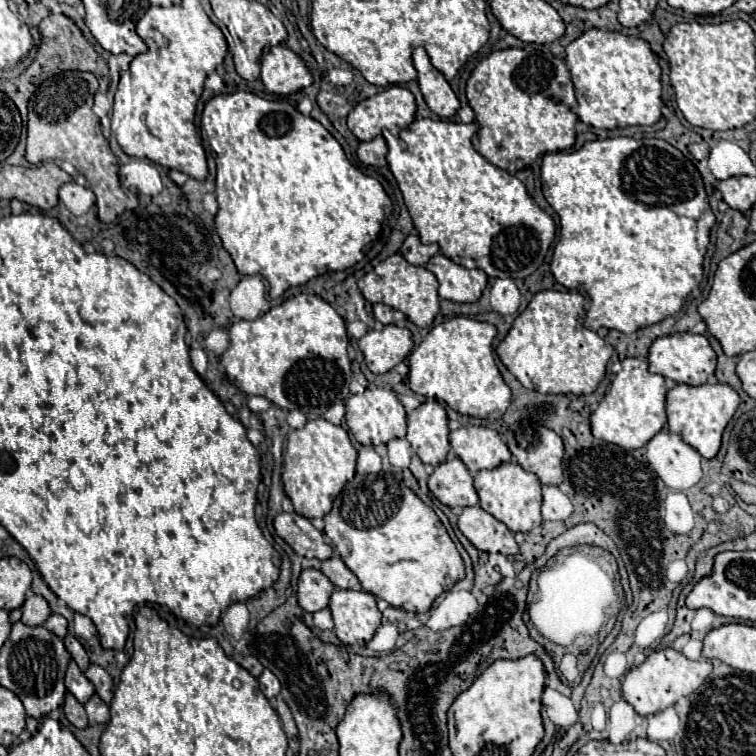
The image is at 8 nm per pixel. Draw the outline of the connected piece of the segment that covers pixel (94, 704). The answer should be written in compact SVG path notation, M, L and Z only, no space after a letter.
M93 695L85 703L85 711L89 715L89 725L105 725L105 723L109 723L109 707L107 707L107 703L101 701L99 695Z

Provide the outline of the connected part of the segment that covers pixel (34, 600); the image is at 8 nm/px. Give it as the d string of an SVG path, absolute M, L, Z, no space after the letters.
M31 595L31 597L27 597L25 603L23 603L21 623L29 625L29 627L43 625L49 615L51 615L51 609L49 609L47 601L45 601L41 595Z

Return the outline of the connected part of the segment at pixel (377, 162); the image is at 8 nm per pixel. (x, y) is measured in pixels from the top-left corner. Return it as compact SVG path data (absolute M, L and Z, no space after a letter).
M375 137L373 141L367 141L367 143L359 143L359 149L357 149L357 155L359 159L365 163L365 165L373 165L373 167L385 167L387 161L387 143L383 137Z

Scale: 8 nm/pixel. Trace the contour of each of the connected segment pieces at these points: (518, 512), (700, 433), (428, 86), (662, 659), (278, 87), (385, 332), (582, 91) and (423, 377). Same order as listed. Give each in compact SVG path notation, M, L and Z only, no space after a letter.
M517 461L503 463L495 469L483 469L475 475L475 489L479 493L481 509L505 523L513 533L529 533L541 527L541 483L535 473L527 473Z
M705 383L699 387L677 385L667 393L667 429L671 433L679 433L703 457L711 459L717 455L721 447L723 429L735 415L739 403L739 393L725 383Z
M417 47L413 53L413 63L415 69L419 71L419 87L421 93L433 113L437 113L441 119L451 119L455 117L459 109L459 99L453 93L451 85L445 81L445 77L431 65L427 51L423 47Z
M659 649L653 651L643 665L633 667L623 681L623 699L633 705L633 709L647 717L653 713L659 713L667 707L671 707L673 703L677 703L681 697L691 695L695 689L699 689L703 685L703 681L707 681L707 677L711 675L711 661L703 659L703 661L691 661L687 657L683 657L681 653L677 653L675 649Z
M275 45L263 55L261 79L265 87L277 95L291 95L313 83L313 75L305 61L285 45Z
M385 325L381 331L371 329L365 337L361 337L359 349L373 373L387 373L407 359L413 349L413 337L405 327Z
M589 29L565 49L567 67L575 85L579 119L591 127L617 129L653 125L661 119L661 67L647 41L619 31Z
M463 316L433 327L409 357L409 387L419 395L447 403L457 413L499 421L511 405L511 389L495 365L495 335L495 325Z

